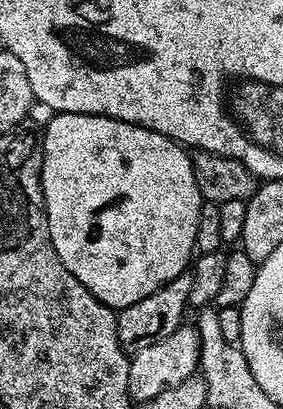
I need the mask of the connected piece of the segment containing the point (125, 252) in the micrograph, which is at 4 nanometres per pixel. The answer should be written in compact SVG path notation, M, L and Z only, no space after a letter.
M64 111L52 114L47 123L47 132L42 132L41 146L43 149L43 200L49 221L49 237L53 241L53 249L57 249L57 257L61 257L61 265L93 293L106 307L122 309L129 305L137 305L145 297L157 293L167 283L172 283L179 275L188 270L195 251L197 237L197 221L205 200L198 191L197 180L191 164L192 156L174 139L165 137L160 131L150 131L120 119L110 119L104 115L86 115L85 113L65 113Z

